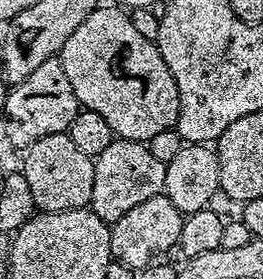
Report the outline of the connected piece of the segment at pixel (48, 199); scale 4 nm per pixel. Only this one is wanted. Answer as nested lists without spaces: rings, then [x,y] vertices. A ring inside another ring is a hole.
[[[68,134],[41,136],[41,140],[27,147],[22,158],[21,172],[29,180],[36,211],[52,214],[90,207],[95,160],[80,152]]]

